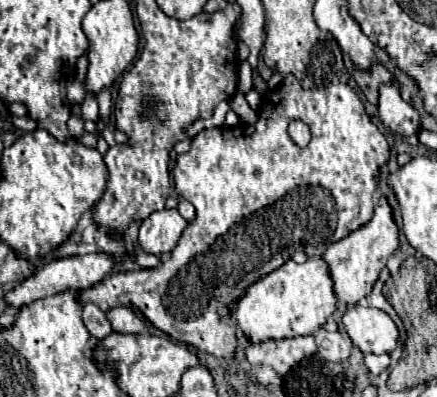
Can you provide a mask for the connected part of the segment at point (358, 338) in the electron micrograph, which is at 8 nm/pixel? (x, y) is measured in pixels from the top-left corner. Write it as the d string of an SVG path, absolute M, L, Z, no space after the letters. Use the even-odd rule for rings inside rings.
M351 307L343 315L343 325L353 345L363 353L391 353L397 347L397 325L381 309Z

